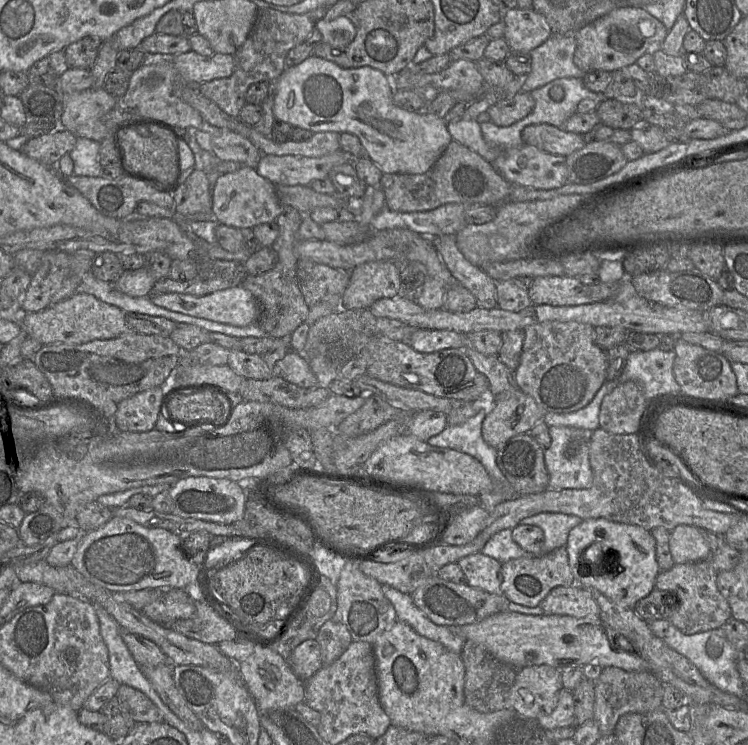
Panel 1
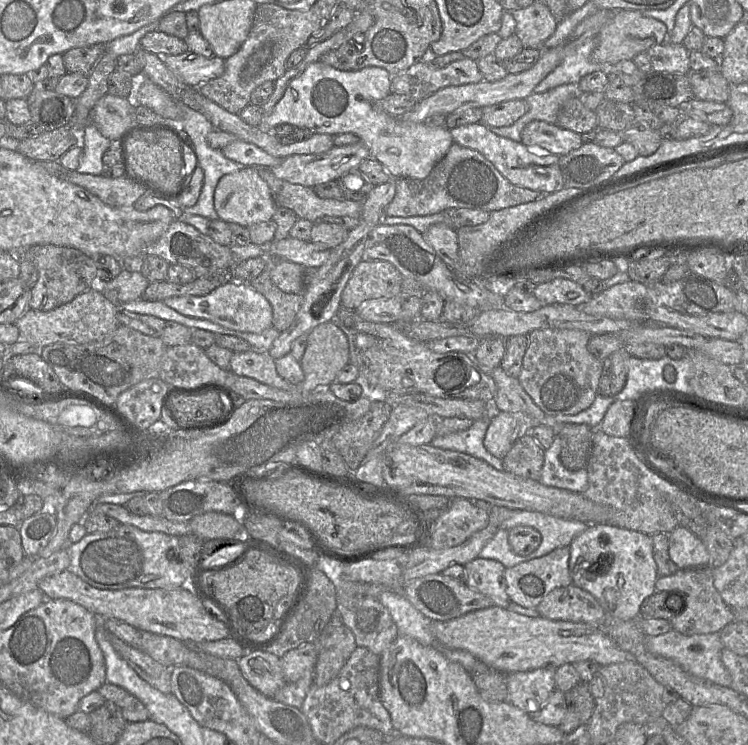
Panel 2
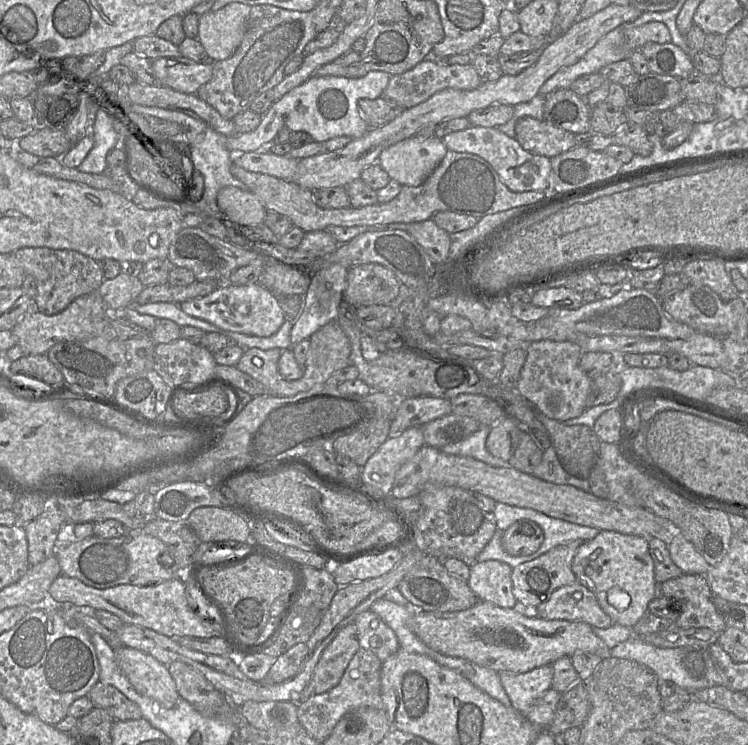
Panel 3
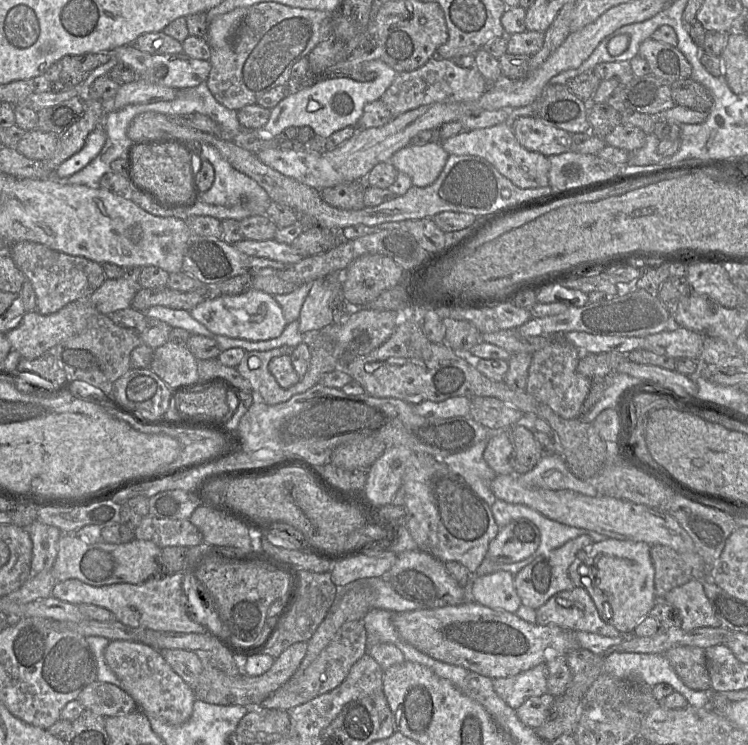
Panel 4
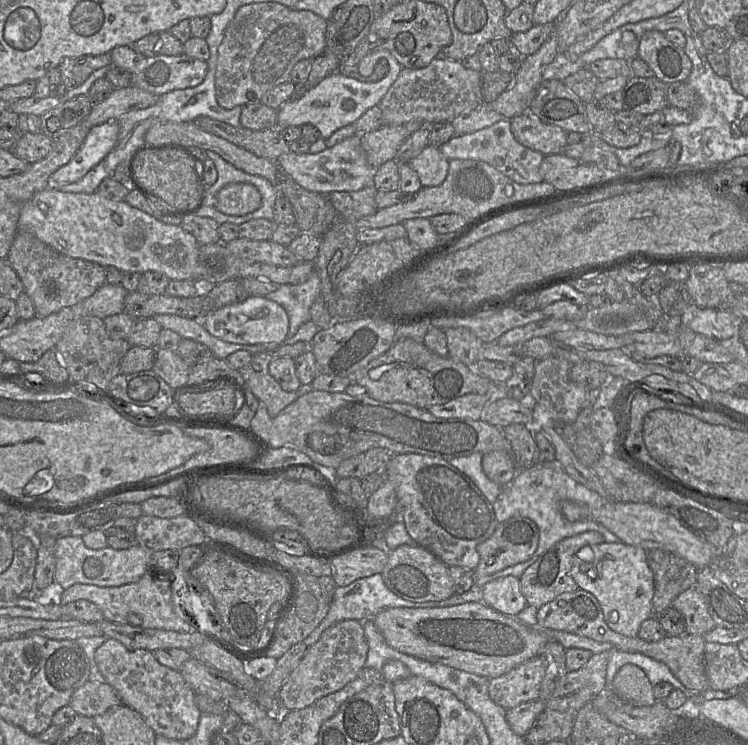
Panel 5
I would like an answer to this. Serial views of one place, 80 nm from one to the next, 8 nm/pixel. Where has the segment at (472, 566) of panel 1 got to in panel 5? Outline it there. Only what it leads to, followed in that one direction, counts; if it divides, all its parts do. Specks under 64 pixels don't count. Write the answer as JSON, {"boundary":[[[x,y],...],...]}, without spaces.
{"boundary":[[[511,575],[484,584],[482,594],[482,602],[487,606],[511,617],[516,617],[528,605],[521,592],[519,578]]]}

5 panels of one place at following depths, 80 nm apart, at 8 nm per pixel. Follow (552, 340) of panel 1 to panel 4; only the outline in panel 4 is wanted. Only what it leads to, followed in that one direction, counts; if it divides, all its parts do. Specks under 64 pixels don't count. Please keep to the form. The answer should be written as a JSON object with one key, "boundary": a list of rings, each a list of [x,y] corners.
{"boundary":[[[569,342],[550,343],[532,354],[525,389],[564,419],[580,417],[582,405],[590,392],[591,380],[577,371],[581,355],[582,352]]]}

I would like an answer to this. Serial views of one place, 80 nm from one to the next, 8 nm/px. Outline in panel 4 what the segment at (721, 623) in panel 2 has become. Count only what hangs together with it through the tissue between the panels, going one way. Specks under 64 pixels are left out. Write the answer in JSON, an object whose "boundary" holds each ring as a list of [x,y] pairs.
{"boundary":[[[701,577],[670,590],[664,596],[664,600],[680,611],[681,629],[684,631],[721,627],[705,594]]]}

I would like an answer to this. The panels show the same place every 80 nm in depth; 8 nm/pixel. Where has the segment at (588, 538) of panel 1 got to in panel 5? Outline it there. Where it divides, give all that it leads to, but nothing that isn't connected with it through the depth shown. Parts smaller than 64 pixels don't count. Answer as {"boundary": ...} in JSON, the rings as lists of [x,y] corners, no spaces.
{"boundary":[[[623,542],[586,545],[574,555],[569,573],[580,589],[595,596],[603,611],[605,622],[613,631],[627,637],[636,637],[641,624],[653,615],[654,578],[647,563],[647,550]]]}

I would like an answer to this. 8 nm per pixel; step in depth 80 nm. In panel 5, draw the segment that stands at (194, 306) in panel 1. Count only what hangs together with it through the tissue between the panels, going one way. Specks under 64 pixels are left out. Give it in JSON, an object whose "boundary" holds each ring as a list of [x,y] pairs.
{"boundary":[[[249,296],[243,302],[206,314],[200,321],[214,337],[235,344],[282,344],[289,330],[289,318],[284,308],[264,296]]]}

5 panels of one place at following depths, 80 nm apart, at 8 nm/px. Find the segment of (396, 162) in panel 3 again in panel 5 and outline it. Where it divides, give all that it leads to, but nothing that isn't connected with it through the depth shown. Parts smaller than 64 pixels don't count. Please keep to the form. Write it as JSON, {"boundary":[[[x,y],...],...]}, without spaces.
{"boundary":[[[428,145],[420,154],[409,161],[409,165],[418,174],[422,187],[434,187],[445,180],[449,160],[439,148]]]}

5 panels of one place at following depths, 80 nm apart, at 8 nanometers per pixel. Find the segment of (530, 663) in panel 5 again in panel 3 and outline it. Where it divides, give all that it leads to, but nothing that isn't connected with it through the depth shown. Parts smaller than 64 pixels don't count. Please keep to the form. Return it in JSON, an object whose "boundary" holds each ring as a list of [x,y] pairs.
{"boundary":[[[544,665],[521,674],[503,672],[499,673],[499,676],[511,706],[522,715],[526,715],[536,700],[552,688],[551,665]]]}

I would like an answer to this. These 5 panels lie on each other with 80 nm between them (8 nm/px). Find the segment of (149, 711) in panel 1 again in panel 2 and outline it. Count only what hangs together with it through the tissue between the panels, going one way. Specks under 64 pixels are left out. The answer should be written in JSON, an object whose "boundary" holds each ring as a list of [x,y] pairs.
{"boundary":[[[106,682],[98,691],[106,701],[113,702],[121,709],[127,723],[144,722],[150,719],[146,706],[127,690]]]}

